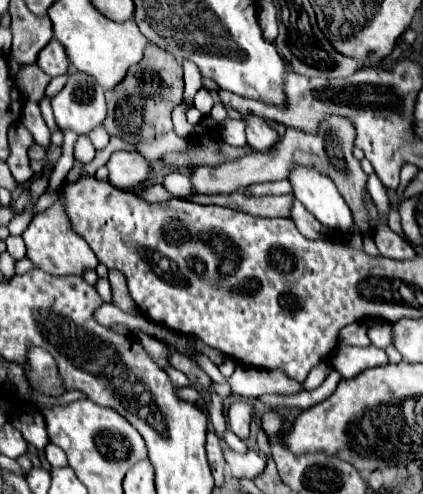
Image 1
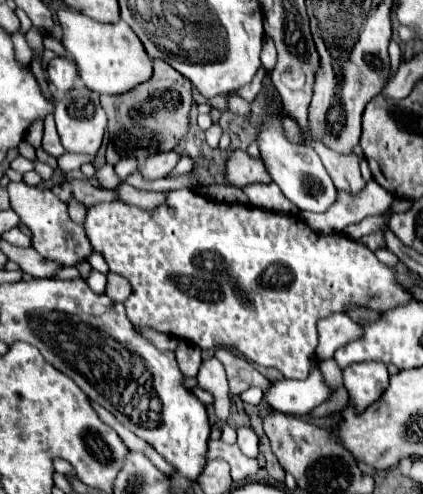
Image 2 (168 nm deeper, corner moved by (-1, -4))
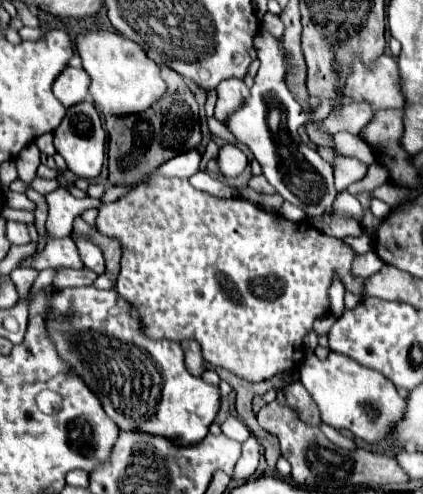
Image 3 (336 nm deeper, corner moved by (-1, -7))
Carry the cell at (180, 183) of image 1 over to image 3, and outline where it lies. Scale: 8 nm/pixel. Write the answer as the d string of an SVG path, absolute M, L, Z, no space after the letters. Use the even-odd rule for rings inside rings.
M59 187L51 193L45 195L47 207L49 207L49 217L47 217L47 235L49 237L67 237L71 235L73 219L79 217L85 209L95 207L99 209L103 205L101 199L85 197L85 199L75 199L67 189Z

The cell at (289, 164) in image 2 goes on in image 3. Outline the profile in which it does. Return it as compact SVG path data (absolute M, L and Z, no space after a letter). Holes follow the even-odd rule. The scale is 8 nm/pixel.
M261 29L253 45L261 67L255 75L251 97L245 101L241 111L235 111L225 121L225 127L243 145L247 145L247 149L259 161L267 181L277 189L277 193L285 201L301 207L307 213L307 217L321 217L329 211L333 195L337 195L337 189L333 185L333 167L325 163L325 159L321 159L321 155L317 155L315 149L307 147L297 139L297 131L305 123L307 115L285 87L285 63L279 49L279 39L273 37L269 31Z

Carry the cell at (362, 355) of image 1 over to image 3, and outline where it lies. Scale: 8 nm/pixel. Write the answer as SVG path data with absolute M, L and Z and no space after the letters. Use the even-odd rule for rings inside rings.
M333 351L325 361L319 361L313 352L306 353L299 367L299 377L311 399L317 403L323 423L335 429L349 429L365 443L385 441L389 427L401 419L405 411L403 397L399 397L395 385L385 375L369 367L361 367Z

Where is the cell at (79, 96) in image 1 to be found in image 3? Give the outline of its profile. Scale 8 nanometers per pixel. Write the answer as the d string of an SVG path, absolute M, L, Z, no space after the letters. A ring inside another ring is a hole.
M81 101L81 103L69 107L65 119L61 121L61 125L53 133L55 133L57 153L63 155L69 169L77 177L93 179L101 173L101 167L103 167L103 161L105 161L105 139L107 139L107 135L105 135L105 129L103 129L101 115L91 101Z

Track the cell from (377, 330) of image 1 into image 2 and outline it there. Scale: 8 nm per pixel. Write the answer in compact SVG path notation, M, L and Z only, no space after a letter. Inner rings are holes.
M331 314L323 320L319 320L317 330L319 330L319 344L317 344L315 356L319 360L333 356L333 352L337 348L345 346L351 340L361 338L361 328L345 314Z

